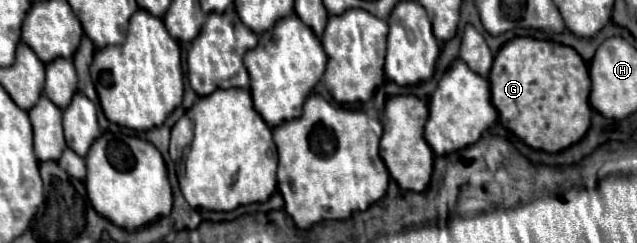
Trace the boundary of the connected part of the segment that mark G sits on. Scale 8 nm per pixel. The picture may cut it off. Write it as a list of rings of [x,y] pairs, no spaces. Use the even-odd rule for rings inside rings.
[[[514,38],[496,54],[488,80],[492,86],[492,104],[500,114],[502,126],[518,134],[528,146],[560,152],[586,134],[592,116],[588,102],[590,76],[586,62],[574,48],[550,40]],[[534,112],[546,116],[540,120],[522,120],[532,118]]]

